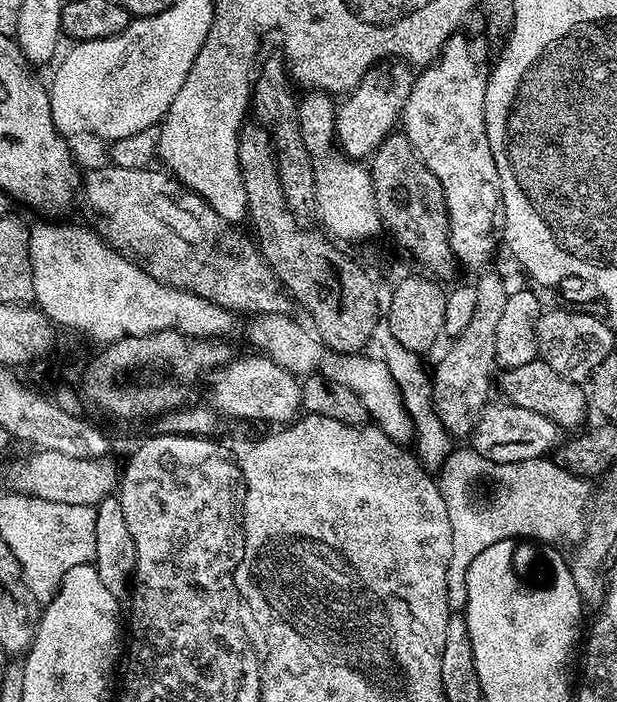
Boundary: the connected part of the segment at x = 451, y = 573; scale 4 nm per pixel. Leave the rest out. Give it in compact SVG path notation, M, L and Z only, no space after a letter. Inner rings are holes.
M456 446L438 469L438 483L450 518L452 549L446 570L449 609L462 610L466 606L466 578L470 562L474 562L486 546L513 538L531 538L536 542L565 540L570 546L576 546L584 537L585 519L590 509L589 481L575 476L555 459L539 456L526 462L495 464L482 458L482 454L471 446ZM483 476L489 476L496 483L489 500L476 497L476 483Z

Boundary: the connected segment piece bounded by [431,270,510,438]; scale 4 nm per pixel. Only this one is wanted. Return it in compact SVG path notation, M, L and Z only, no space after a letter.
M484 270L474 281L478 294L478 303L474 306L474 318L470 318L470 326L460 336L451 341L448 353L440 360L436 372L431 373L432 397L434 410L438 410L438 418L442 418L442 426L446 426L453 438L471 437L476 429L476 423L490 403L492 390L494 392L494 373L497 371L496 347L498 346L498 326L502 322L502 310L506 310L506 302L510 288L504 285L504 280L496 272Z

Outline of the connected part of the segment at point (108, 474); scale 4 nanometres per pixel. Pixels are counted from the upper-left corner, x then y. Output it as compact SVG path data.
M36 450L33 456L20 460L8 472L8 488L13 492L20 492L23 496L37 496L46 498L46 502L66 502L66 506L99 506L107 496L117 491L121 469L111 464L111 459L103 458L70 458L69 455L56 452Z

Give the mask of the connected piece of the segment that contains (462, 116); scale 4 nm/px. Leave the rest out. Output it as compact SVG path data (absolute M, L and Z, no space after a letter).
M457 34L450 37L442 46L440 55L423 69L424 72L415 77L412 81L412 89L410 90L410 98L406 98L406 106L402 117L402 131L405 136L410 138L412 145L418 150L418 154L426 162L426 166L430 166L430 170L434 174L434 178L438 178L444 187L444 197L446 198L446 206L448 207L448 222L450 225L450 235L452 237L452 246L456 253L456 259L461 265L464 264L468 268L483 269L492 260L492 251L496 248L496 240L492 235L497 235L498 229L502 224L504 215L504 199L502 198L502 190L500 189L500 179L498 178L498 166L494 166L494 154L490 154L490 138L486 134L486 86L490 75L489 69L484 69L482 61L476 57L476 48L467 40L463 34Z

